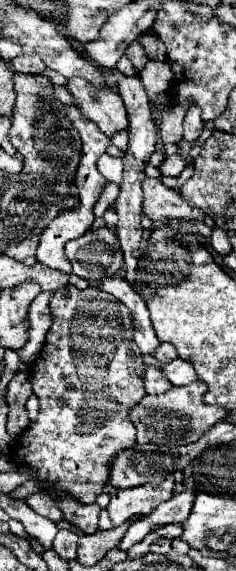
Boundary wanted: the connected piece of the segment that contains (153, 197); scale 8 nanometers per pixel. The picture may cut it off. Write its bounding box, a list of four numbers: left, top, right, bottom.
[142,177,204,221]

